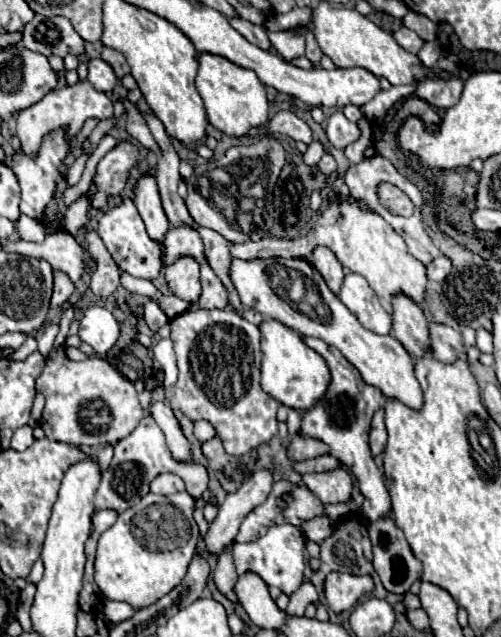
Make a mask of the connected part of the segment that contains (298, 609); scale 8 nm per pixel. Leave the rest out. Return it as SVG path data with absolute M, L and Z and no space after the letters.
M306 581L306 583L300 585L300 589L298 589L296 593L290 595L290 603L288 603L286 611L288 611L290 615L304 615L304 609L306 609L310 603L316 603L316 601L318 601L316 589L312 587L310 581Z

